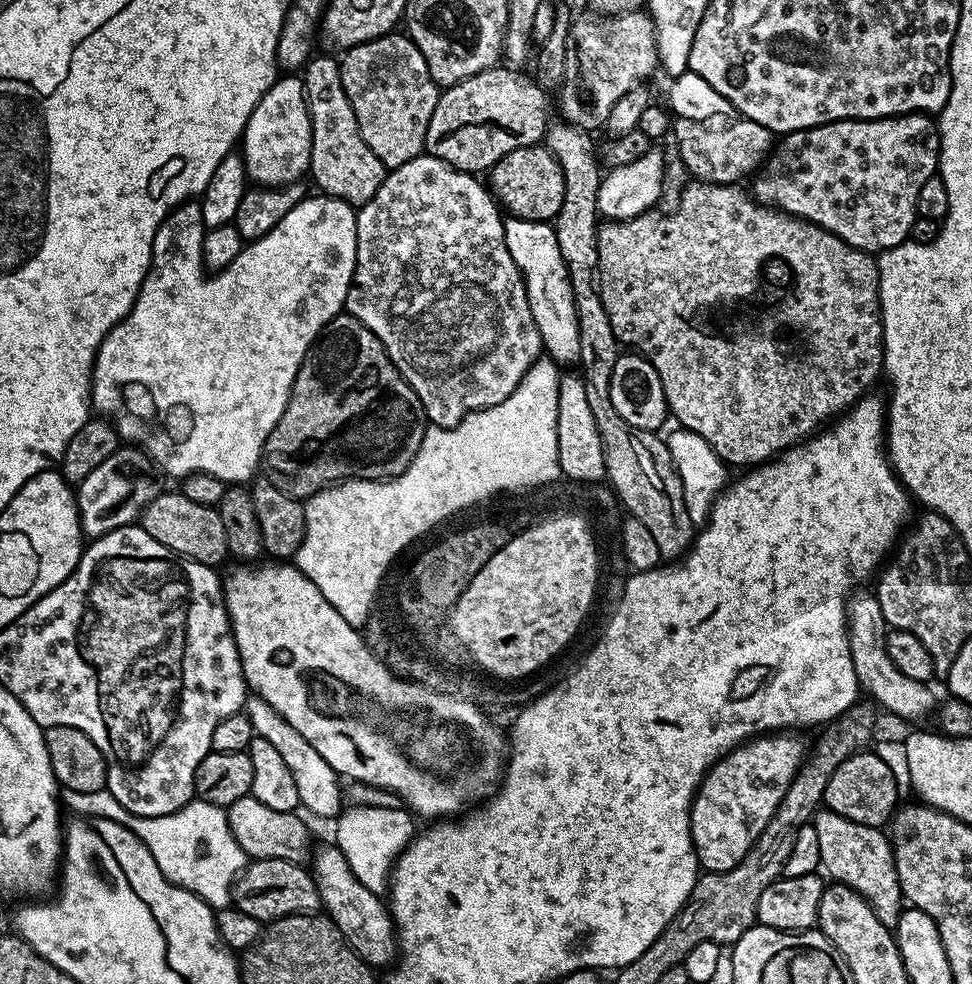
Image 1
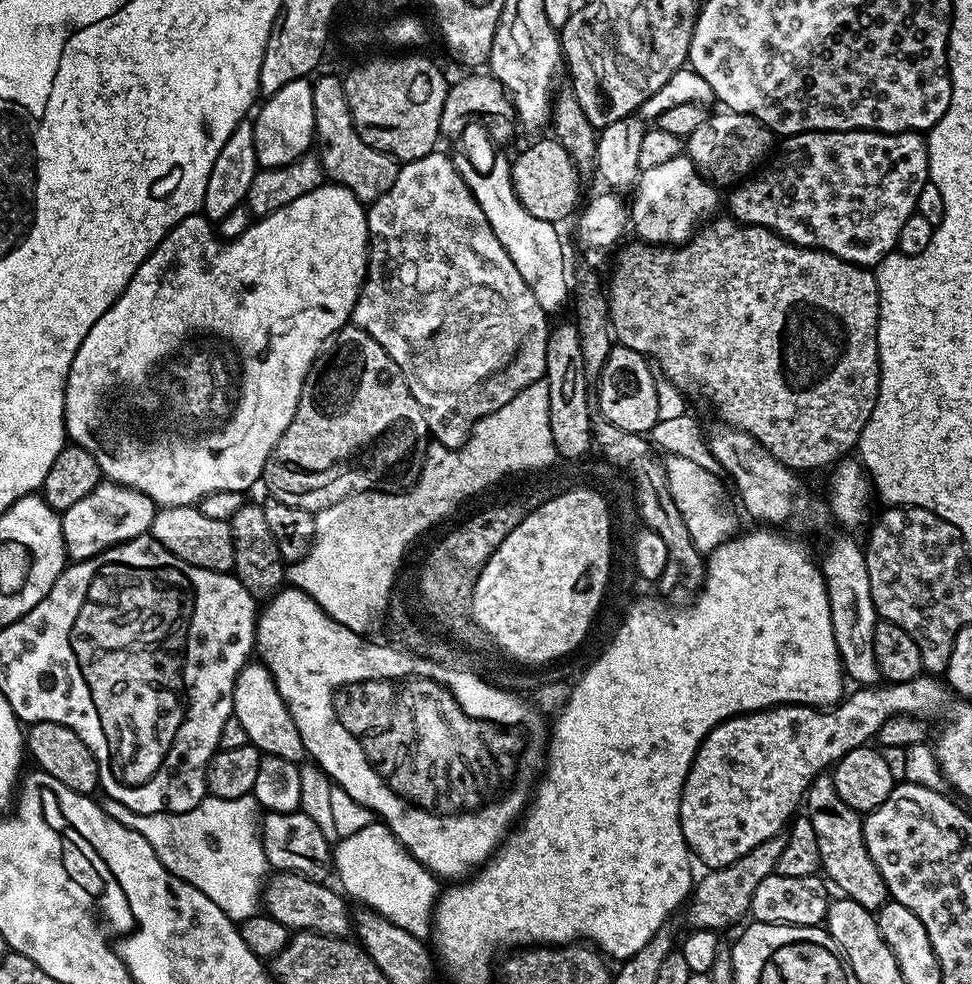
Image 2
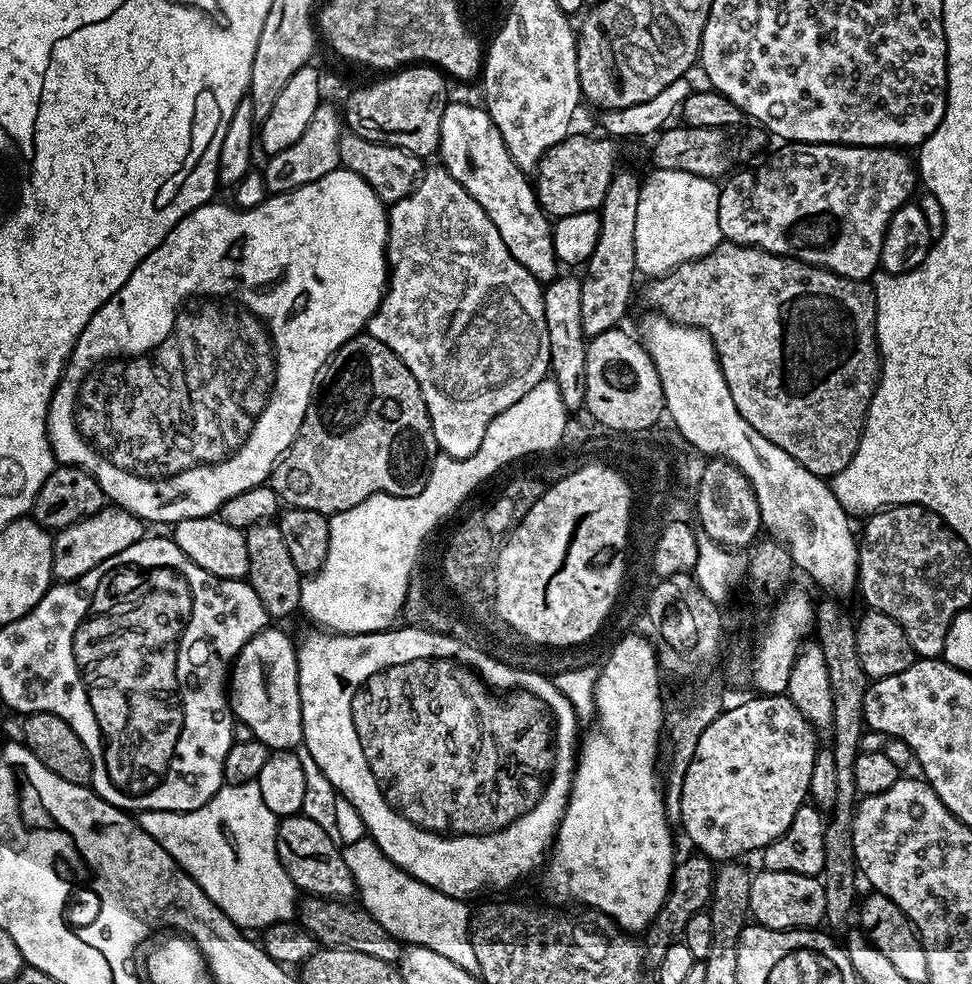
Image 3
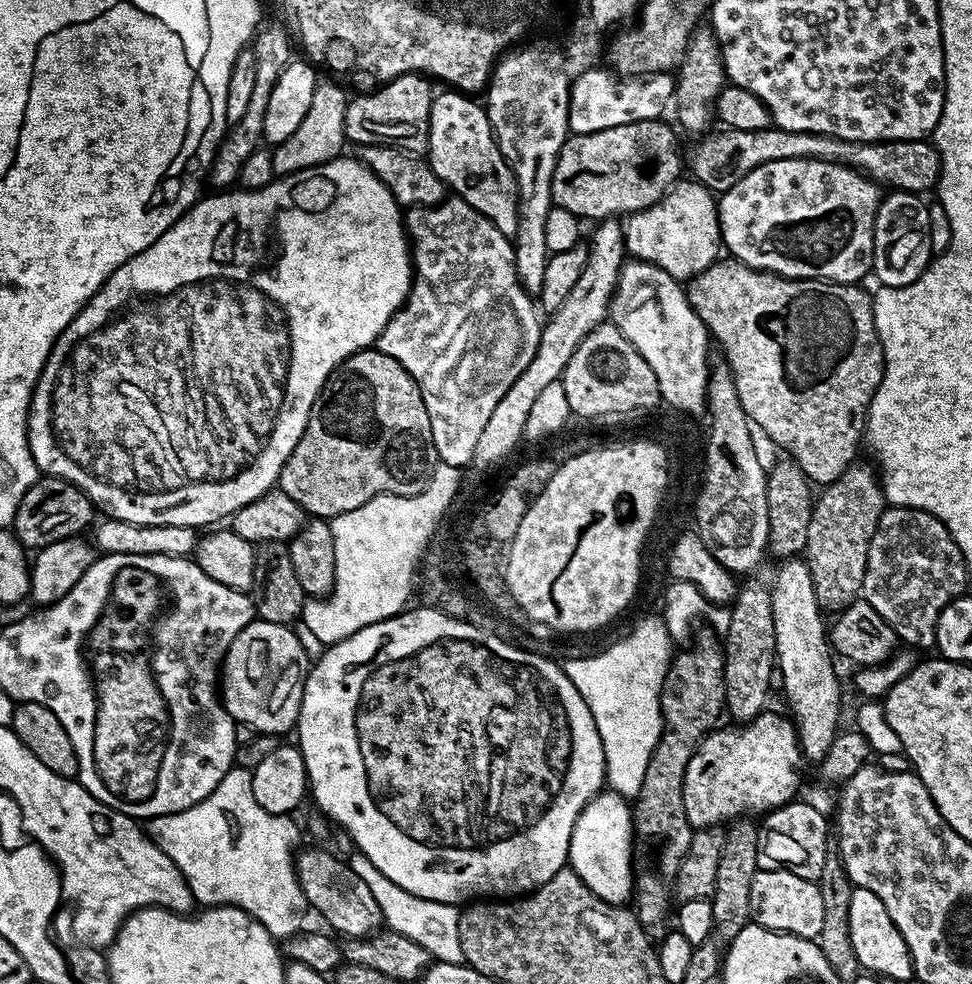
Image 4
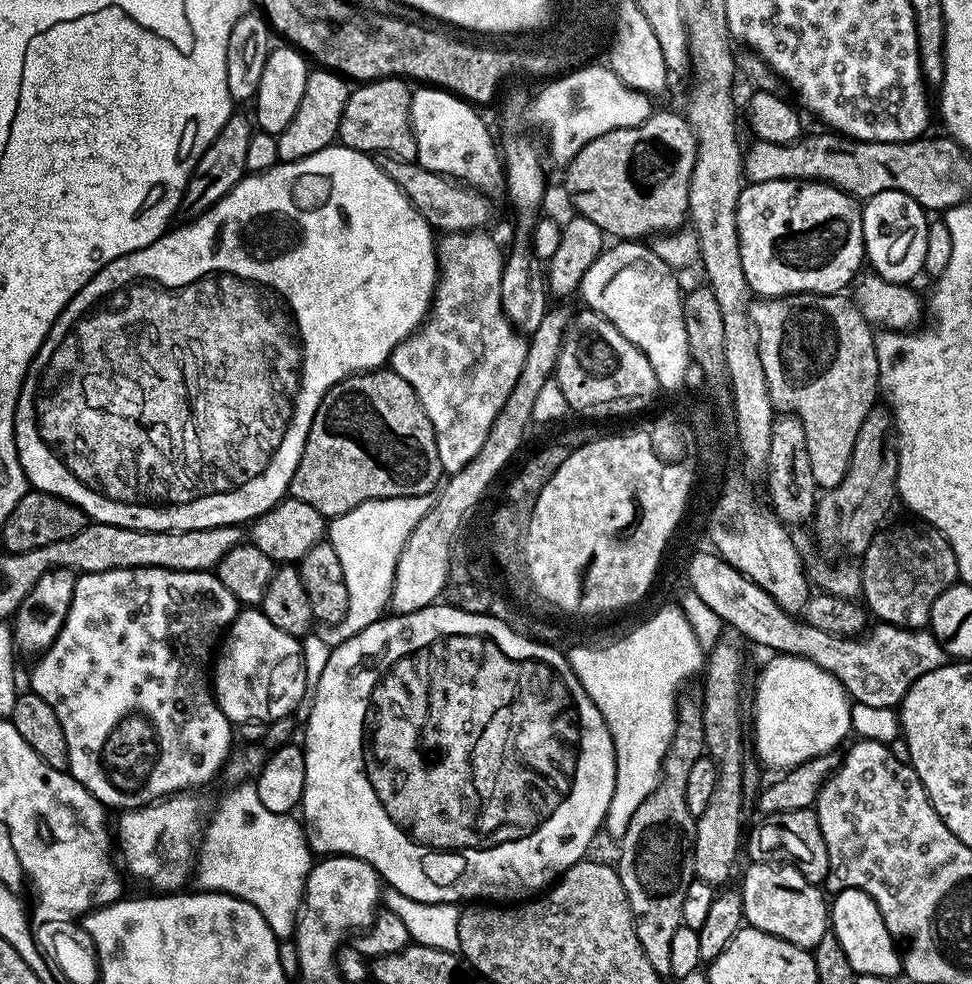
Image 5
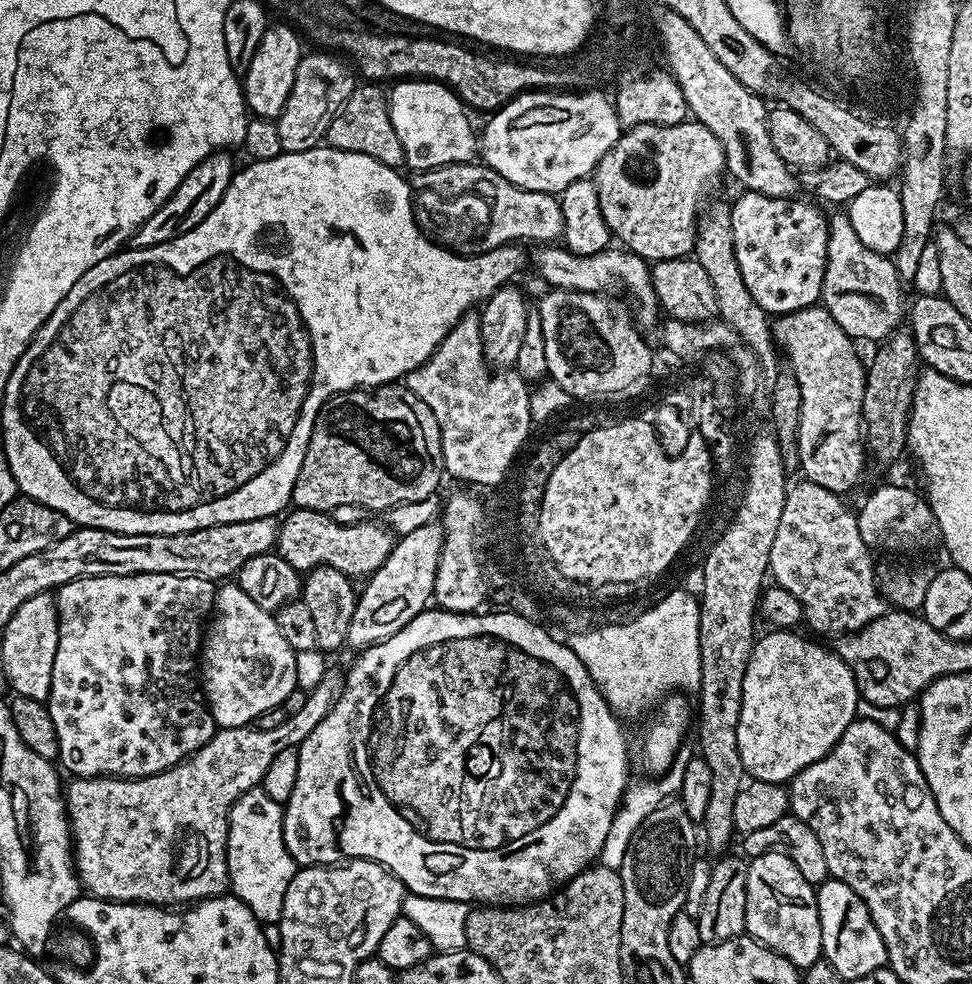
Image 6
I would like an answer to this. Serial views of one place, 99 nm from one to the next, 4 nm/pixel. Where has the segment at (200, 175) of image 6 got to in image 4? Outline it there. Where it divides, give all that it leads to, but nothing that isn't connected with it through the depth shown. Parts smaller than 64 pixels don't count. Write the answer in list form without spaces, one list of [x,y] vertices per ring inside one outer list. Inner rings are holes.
[[[276,24],[270,25],[269,28],[261,27],[257,31],[254,37],[254,51],[258,66],[254,94],[250,98],[250,103],[246,105],[246,114],[242,114],[242,118],[238,118],[238,122],[225,131],[220,147],[216,149],[216,156],[212,159],[208,176],[218,188],[231,187],[239,179],[242,166],[245,166],[250,156],[261,147],[264,140],[266,106],[270,102],[270,90],[278,82],[282,70],[286,70],[286,66],[294,56],[291,46],[288,45],[287,34]]]

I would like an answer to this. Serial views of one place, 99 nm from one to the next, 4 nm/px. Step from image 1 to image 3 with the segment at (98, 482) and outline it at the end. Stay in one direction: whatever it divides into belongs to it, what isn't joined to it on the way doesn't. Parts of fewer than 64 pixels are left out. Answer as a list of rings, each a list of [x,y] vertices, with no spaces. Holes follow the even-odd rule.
[[[105,506],[93,516],[82,518],[53,535],[52,579],[56,582],[77,580],[82,574],[86,574],[86,570],[98,566],[98,562],[106,562],[106,558],[126,550],[126,546],[134,546],[134,542],[143,540],[145,535],[145,521],[139,520],[125,508]]]

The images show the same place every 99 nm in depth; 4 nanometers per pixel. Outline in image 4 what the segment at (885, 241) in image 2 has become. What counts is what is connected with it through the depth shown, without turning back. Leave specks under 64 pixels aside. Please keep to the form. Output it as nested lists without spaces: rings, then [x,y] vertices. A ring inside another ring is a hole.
[[[782,158],[782,162],[766,162],[750,170],[730,190],[719,193],[720,239],[731,259],[760,272],[772,272],[791,280],[860,284],[863,276],[872,271],[874,218],[881,199],[881,185],[845,164],[814,158]]]

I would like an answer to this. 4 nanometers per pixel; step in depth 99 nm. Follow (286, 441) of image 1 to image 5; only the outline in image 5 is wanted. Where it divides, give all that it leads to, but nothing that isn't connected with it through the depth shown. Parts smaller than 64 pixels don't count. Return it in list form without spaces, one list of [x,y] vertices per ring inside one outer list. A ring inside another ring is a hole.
[[[384,370],[348,374],[338,380],[325,396],[320,397],[318,410],[313,412],[306,430],[302,458],[296,462],[288,492],[291,499],[314,506],[314,510],[326,518],[346,514],[367,500],[428,496],[431,488],[441,483],[442,469],[434,426],[430,426],[430,418],[426,418],[418,394],[414,394],[410,382],[397,372],[380,371]]]

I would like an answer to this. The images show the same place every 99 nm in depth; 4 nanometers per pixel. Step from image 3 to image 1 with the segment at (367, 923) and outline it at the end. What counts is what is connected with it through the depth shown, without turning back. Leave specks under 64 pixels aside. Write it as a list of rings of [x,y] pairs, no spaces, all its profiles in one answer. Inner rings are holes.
[[[266,858],[245,863],[232,886],[232,904],[262,922],[281,920],[287,916],[307,916],[321,911],[320,891],[315,875],[305,865],[282,858]]]

